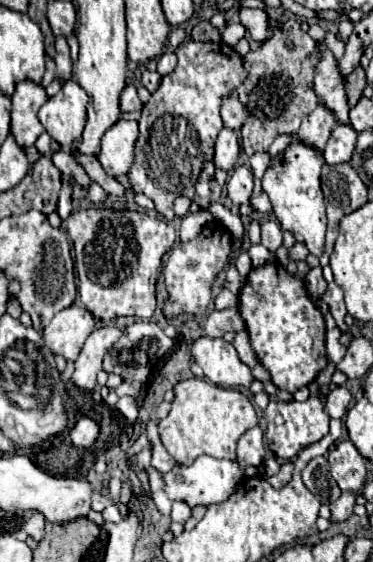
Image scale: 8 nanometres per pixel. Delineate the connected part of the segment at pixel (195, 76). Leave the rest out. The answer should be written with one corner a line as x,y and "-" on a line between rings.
184,41
178,45
176,55
176,69
162,77
160,87
152,93
148,105
142,109
136,157
128,171
132,189
150,197
156,205
156,211
168,221
174,219
172,205
180,195
196,201
202,209
210,201
216,203
220,199
222,187
214,179
212,163
214,141
222,129
220,101
246,79
242,57
230,45

